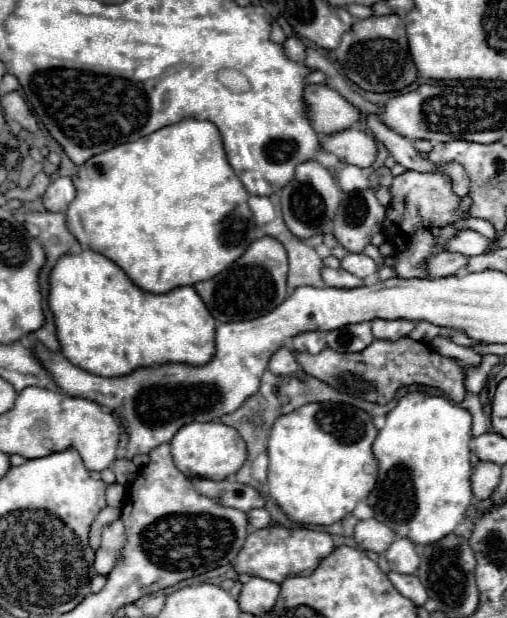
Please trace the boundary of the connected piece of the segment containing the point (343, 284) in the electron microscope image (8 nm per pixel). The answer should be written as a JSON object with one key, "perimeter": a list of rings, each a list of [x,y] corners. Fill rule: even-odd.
{"perimeter":[[[322,268],[322,280],[326,286],[334,286],[334,288],[356,288],[356,286],[362,286],[364,282],[360,278],[356,278],[354,274],[338,268],[338,270],[332,270],[332,268]]]}

